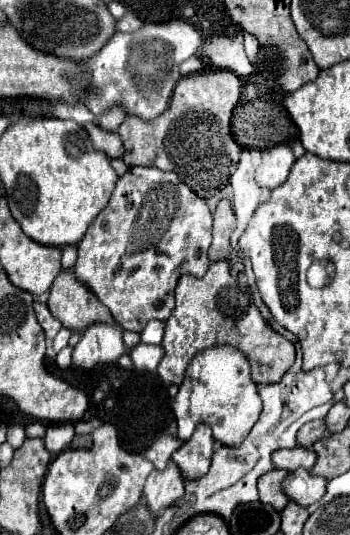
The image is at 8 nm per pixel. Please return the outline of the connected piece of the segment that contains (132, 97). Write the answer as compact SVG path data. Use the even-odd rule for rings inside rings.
M147 23L141 29L133 31L133 33L115 33L109 43L97 53L97 57L91 57L85 67L91 73L91 89L83 103L89 107L89 111L93 115L101 115L103 111L107 111L113 105L121 105L125 109L127 115L139 117L143 121L153 121L157 119L161 113L167 111L169 101L173 97L173 89L177 85L177 81L181 79L179 75L179 65L189 59L191 55L195 55L199 51L199 47L203 45L203 37L199 35L199 31L195 31L191 25L179 25L179 23L169 23L169 25L157 25L157 23Z

